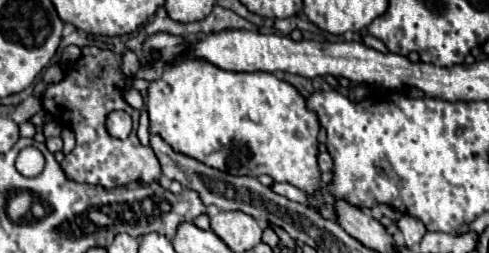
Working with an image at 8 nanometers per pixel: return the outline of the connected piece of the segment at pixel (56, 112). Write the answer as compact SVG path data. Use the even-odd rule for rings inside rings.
M84 47L80 61L64 77L64 81L58 85L48 85L42 95L44 111L48 111L52 117L58 117L58 121L66 123L76 135L76 147L60 163L66 177L76 183L116 189L134 181L162 181L160 161L156 159L154 151L150 147L142 147L142 143L136 137L140 113L124 101L124 89L120 83L124 83L124 75L120 71L120 55L96 47ZM112 111L126 111L134 121L132 133L124 141L114 139L106 131L106 119Z

